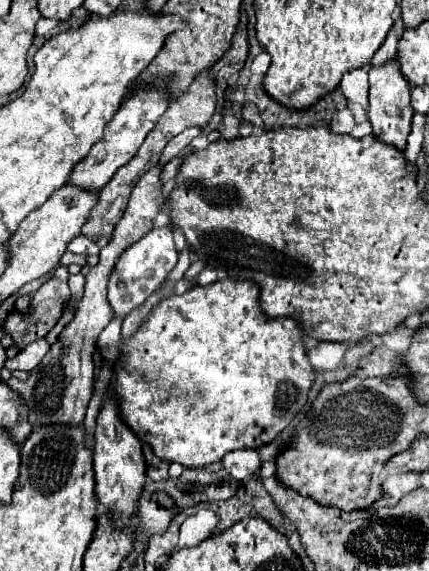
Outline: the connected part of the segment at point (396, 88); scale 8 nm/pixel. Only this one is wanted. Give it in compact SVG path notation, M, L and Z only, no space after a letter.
M388 61L382 67L370 69L370 109L368 109L368 121L372 125L372 133L382 143L394 145L396 149L404 151L406 139L410 135L410 123L412 123L412 107L410 107L410 85L402 77L398 63Z

